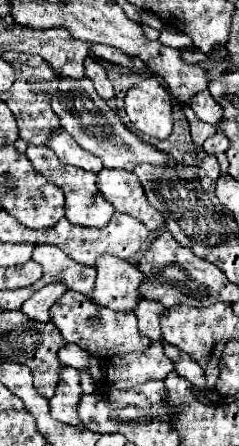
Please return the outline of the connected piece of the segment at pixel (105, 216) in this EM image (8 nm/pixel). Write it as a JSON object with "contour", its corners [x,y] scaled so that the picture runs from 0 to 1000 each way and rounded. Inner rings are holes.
{"contour":[[[188,325],[180,330],[113,330],[113,352],[121,361],[138,365],[146,383],[163,383],[197,406],[213,406],[222,415],[255,419],[264,433],[272,433],[272,487],[314,500],[314,504],[347,504],[347,509],[439,509],[464,491],[464,482],[481,478],[473,460],[414,433],[397,406],[406,406],[406,392],[381,388],[381,383],[356,383],[356,379],[331,379],[331,374],[289,374],[289,370],[264,370],[247,361],[247,352],[230,352],[230,339],[222,334],[197,334]]]}

